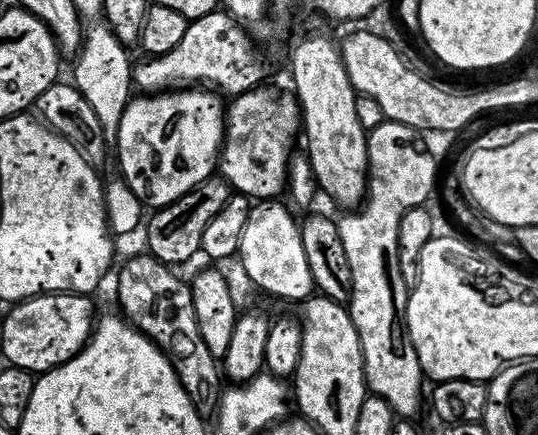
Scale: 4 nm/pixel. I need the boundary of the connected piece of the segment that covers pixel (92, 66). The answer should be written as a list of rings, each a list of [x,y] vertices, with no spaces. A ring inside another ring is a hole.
[[[108,29],[103,31],[92,32],[88,37],[88,44],[81,46],[80,57],[72,69],[70,79],[94,110],[100,123],[100,137],[112,145],[118,140],[119,121],[122,120],[122,112],[130,100],[132,65],[126,61],[123,44],[114,41],[113,32]]]

